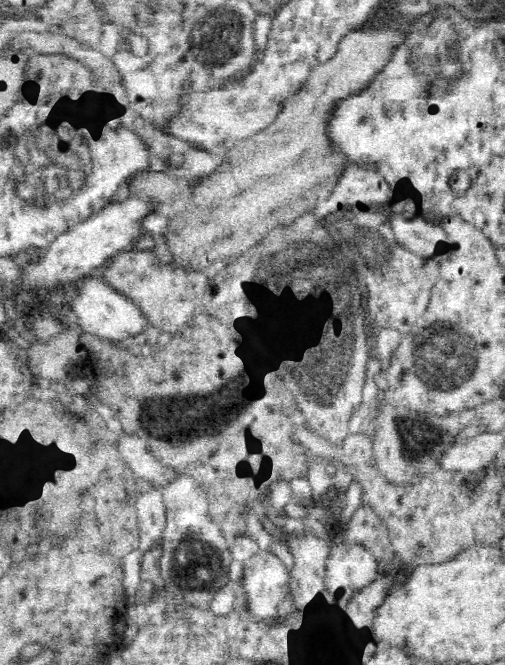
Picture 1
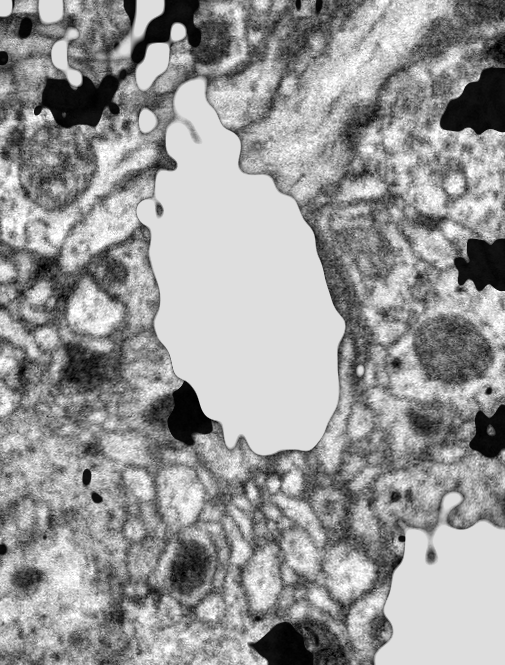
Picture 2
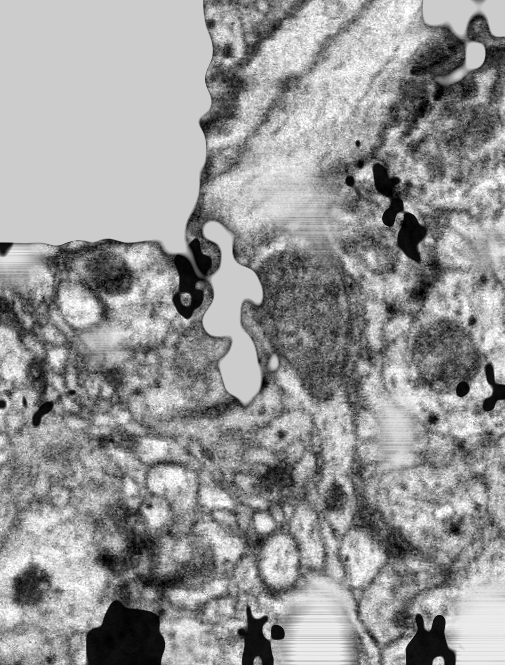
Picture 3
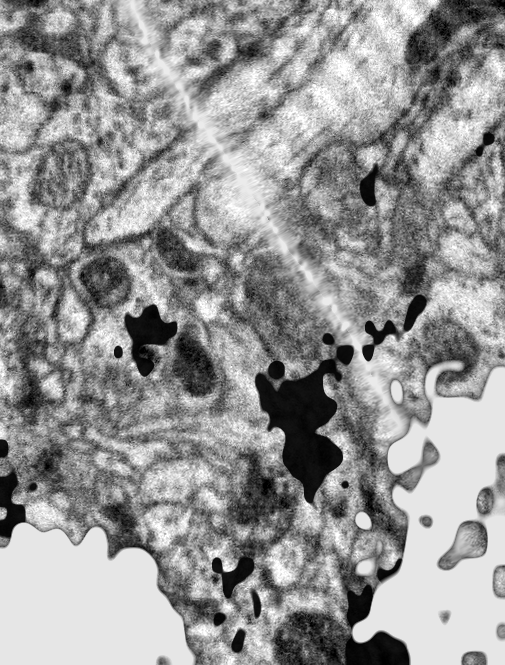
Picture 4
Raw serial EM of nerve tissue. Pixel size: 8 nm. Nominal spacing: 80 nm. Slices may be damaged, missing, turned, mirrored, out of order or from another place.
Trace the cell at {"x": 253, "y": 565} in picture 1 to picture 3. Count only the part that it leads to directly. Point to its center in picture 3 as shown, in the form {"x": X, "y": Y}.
{"x": 279, "y": 556}

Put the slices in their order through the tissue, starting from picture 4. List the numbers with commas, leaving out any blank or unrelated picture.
4, 3, 2, 1

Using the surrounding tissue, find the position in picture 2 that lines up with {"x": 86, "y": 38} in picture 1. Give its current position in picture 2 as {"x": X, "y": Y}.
{"x": 84, "y": 41}

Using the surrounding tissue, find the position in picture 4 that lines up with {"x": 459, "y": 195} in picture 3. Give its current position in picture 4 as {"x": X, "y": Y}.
{"x": 448, "y": 187}

